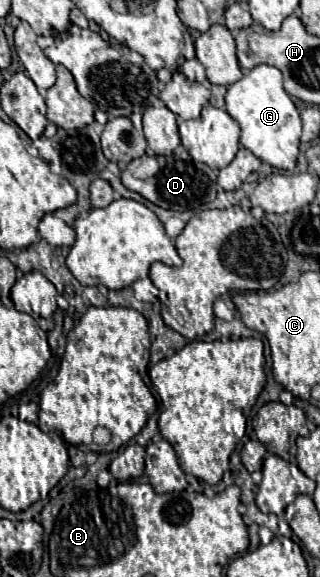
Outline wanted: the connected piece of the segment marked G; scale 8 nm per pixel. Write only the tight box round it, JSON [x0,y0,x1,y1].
[225,65,301,171]

